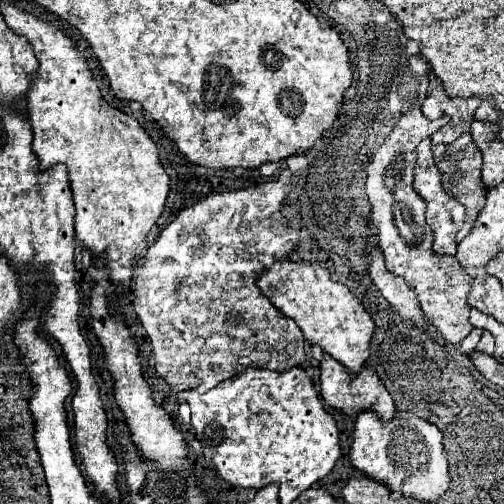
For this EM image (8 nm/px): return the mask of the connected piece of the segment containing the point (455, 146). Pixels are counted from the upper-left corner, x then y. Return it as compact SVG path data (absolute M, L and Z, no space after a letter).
M462 135L458 141L454 141L452 145L436 145L432 147L434 153L434 163L438 167L438 171L442 173L442 185L446 191L450 191L452 197L456 197L464 207L466 207L466 223L464 227L458 231L458 243L470 233L478 213L482 211L484 203L486 203L486 185L480 179L480 169L482 169L482 155L478 153L472 135Z

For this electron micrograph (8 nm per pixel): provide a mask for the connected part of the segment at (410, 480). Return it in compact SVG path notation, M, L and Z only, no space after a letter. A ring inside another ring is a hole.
M372 411L360 413L356 417L350 463L366 477L386 485L390 489L390 495L394 495L396 499L410 497L416 501L436 503L450 487L442 433L436 425L408 411L398 411L390 423L378 421Z

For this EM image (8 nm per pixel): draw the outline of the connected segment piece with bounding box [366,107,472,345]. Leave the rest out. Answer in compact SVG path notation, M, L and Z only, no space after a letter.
M420 107L404 111L390 135L386 137L386 143L376 151L372 163L368 165L366 193L372 205L372 221L378 227L380 249L384 253L388 271L406 279L406 283L420 299L420 307L428 321L440 331L440 335L448 343L458 345L472 329L468 321L470 307L466 305L472 277L466 275L456 257L436 255L432 251L432 231L424 221L426 203L412 187L416 145L422 139L430 137L434 131L438 131L444 123L446 117L440 117L436 121L426 119Z

